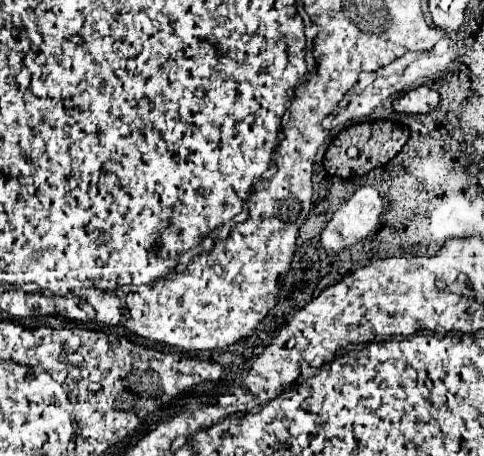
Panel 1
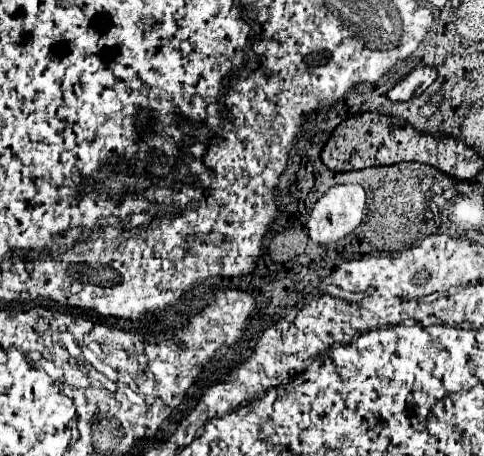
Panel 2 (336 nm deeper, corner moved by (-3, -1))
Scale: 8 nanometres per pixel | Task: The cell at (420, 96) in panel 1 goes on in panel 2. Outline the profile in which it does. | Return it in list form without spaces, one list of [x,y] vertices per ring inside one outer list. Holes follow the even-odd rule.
[[[418,67],[414,71],[410,71],[404,79],[400,79],[388,91],[387,96],[394,102],[408,101],[412,97],[418,97],[434,79],[436,79],[434,67]]]

